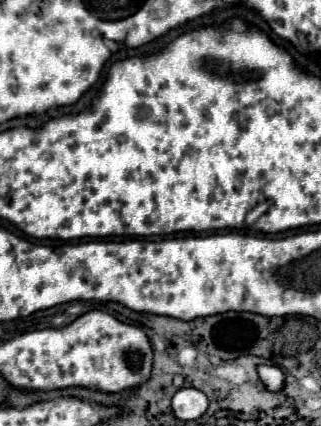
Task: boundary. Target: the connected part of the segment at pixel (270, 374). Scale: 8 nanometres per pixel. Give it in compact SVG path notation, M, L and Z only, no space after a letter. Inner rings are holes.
M259 366L259 376L269 392L279 392L285 386L285 374L277 366Z

